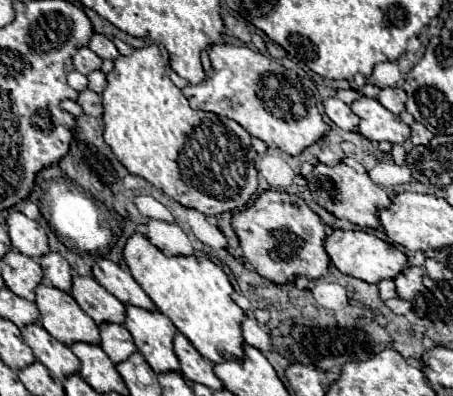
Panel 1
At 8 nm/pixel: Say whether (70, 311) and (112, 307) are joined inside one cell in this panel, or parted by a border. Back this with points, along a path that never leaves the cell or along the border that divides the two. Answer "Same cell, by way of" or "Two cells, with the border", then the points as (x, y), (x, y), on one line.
Two cells, with the border (70, 293), (72, 298), (78, 302), (80, 308), (99, 325)

